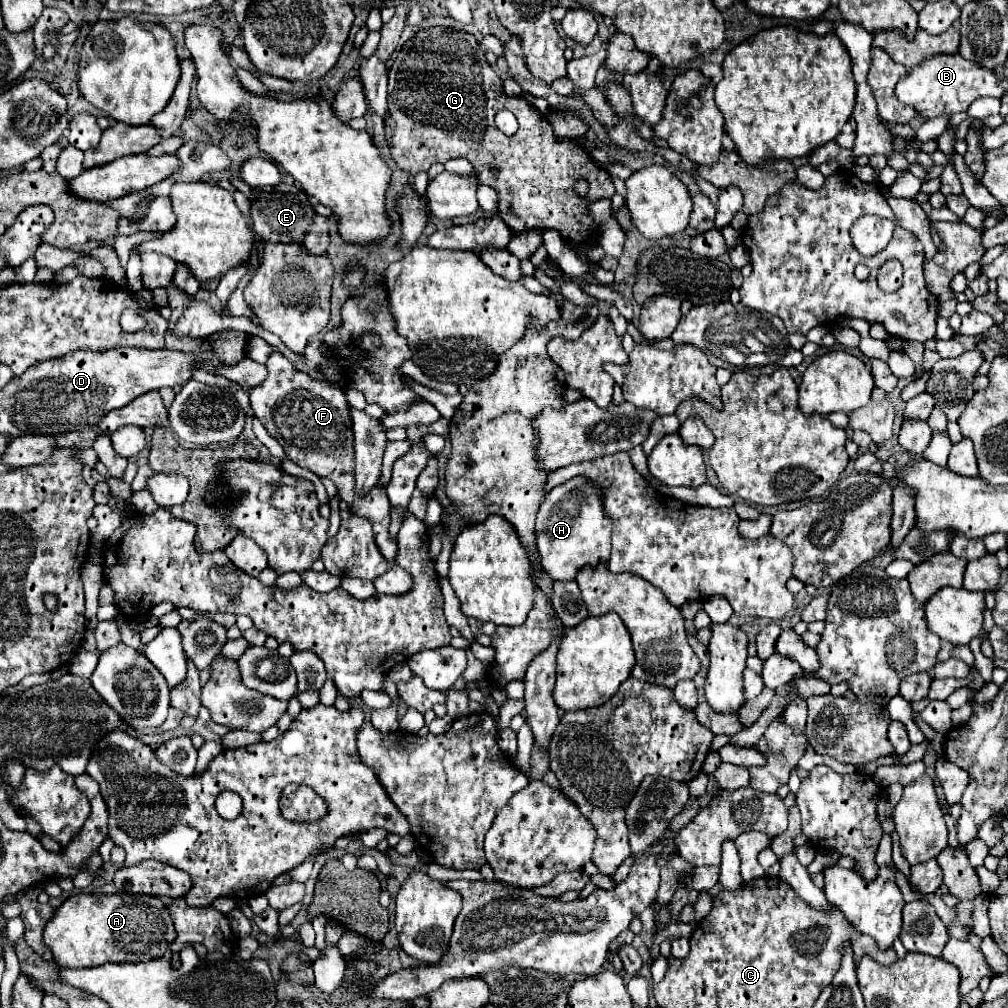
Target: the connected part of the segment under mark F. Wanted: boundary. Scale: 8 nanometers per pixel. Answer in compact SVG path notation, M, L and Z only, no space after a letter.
M278 351L270 353L266 369L266 381L250 389L250 405L254 415L262 421L266 431L282 445L290 461L316 473L318 477L328 477L336 485L340 499L350 505L352 515L364 517L372 523L376 545L382 555L388 561L394 561L396 541L392 541L388 535L390 501L384 483L376 483L368 491L368 495L358 495L354 491L354 447L350 441L350 413L346 413L348 401L344 397L344 391L326 381L314 381L314 377L296 371L294 365Z

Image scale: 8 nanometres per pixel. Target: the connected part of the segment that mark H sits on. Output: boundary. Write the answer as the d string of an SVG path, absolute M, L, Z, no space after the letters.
M578 475L566 481L564 485L554 487L544 499L536 521L536 537L542 565L554 581L574 579L580 567L594 567L600 559L608 561L612 519L604 513L602 497L604 493L594 481L586 479L584 475Z

